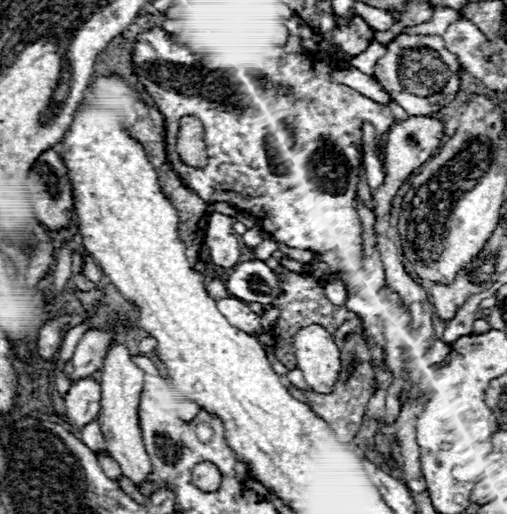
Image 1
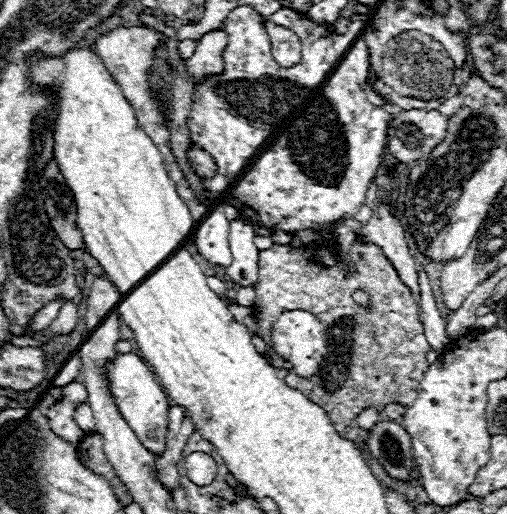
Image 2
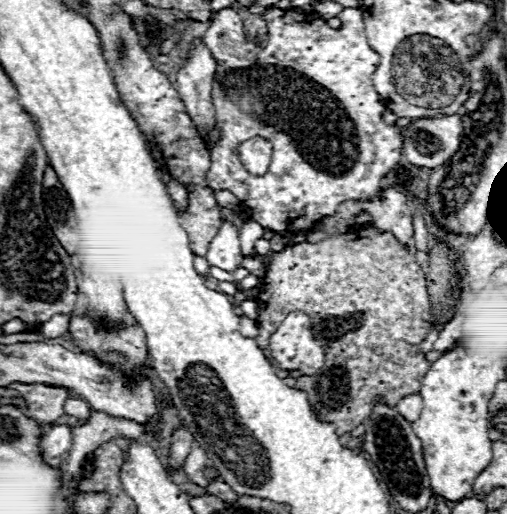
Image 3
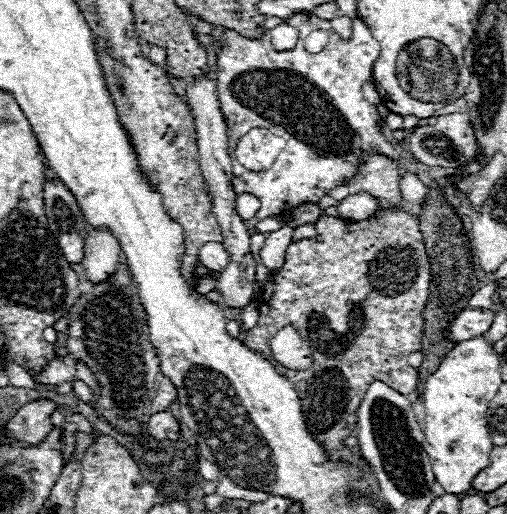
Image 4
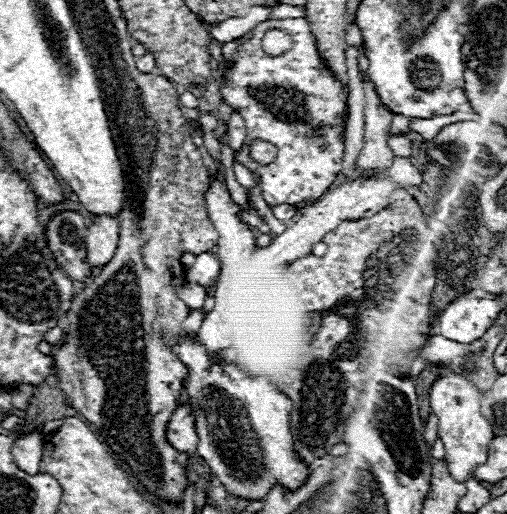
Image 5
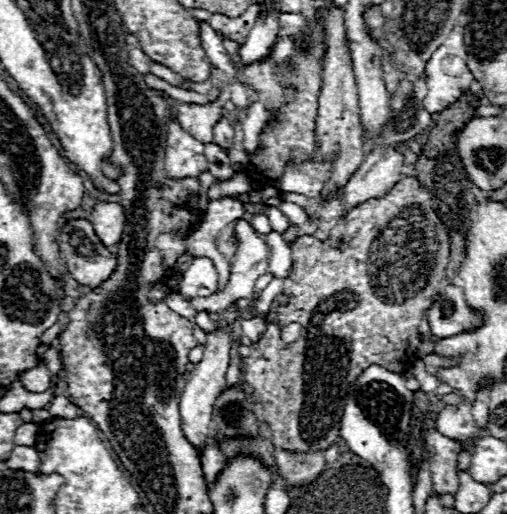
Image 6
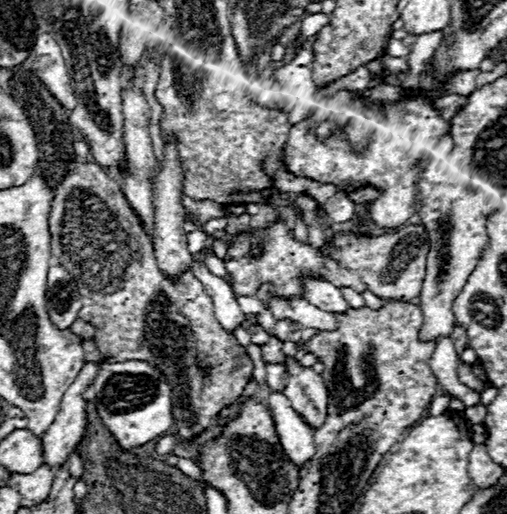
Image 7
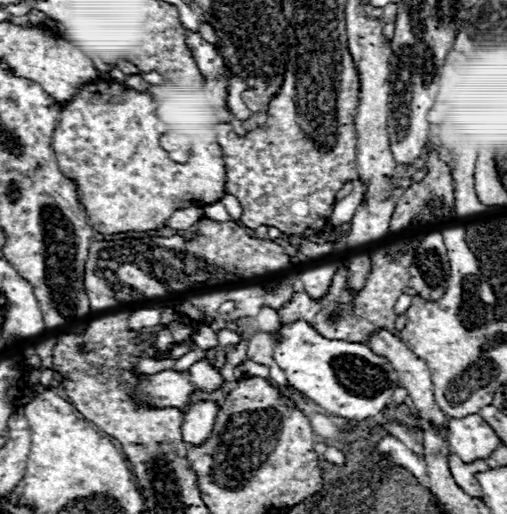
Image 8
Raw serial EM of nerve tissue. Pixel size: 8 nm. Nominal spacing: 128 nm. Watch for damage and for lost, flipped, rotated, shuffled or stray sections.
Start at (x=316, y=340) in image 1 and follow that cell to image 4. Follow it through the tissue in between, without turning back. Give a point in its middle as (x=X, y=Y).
(x=287, y=347)

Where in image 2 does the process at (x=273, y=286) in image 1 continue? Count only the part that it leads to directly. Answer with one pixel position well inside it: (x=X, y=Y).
(x=245, y=271)

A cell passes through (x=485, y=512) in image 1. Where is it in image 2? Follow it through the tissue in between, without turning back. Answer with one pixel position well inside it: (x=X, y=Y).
(x=491, y=504)

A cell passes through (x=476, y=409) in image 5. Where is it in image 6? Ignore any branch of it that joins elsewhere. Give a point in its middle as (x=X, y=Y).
(x=457, y=422)

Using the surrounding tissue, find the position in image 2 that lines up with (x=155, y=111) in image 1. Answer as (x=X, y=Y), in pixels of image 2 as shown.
(x=161, y=113)

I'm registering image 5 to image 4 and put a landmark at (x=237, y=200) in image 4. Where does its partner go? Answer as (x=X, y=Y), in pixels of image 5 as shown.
(x=234, y=205)

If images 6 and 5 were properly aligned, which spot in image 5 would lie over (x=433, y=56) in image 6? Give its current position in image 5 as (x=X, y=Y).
(x=430, y=61)

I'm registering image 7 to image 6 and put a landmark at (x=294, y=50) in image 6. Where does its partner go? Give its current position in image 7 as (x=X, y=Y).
(x=216, y=54)

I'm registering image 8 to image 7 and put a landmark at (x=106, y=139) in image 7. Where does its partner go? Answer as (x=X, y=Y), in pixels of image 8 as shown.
(x=400, y=158)

